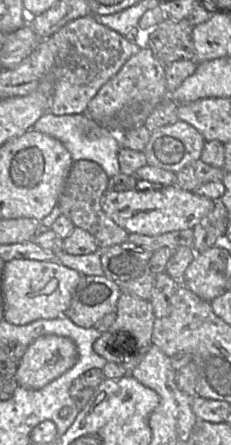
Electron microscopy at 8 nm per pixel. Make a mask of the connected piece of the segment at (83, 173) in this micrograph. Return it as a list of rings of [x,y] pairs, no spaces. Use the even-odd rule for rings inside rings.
[[[85,159],[74,161],[57,201],[61,215],[70,219],[75,227],[92,234],[100,249],[129,240],[129,233],[109,218],[101,207],[101,197],[108,191],[108,180],[109,176],[98,163]]]

